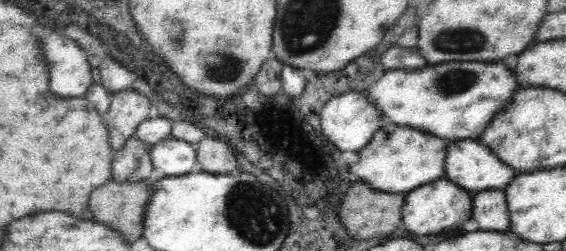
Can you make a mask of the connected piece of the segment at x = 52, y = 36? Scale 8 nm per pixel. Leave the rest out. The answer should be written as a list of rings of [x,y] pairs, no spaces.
[[[54,30],[38,34],[44,60],[50,68],[50,90],[60,98],[85,96],[92,84],[91,64],[85,50],[66,35]]]

